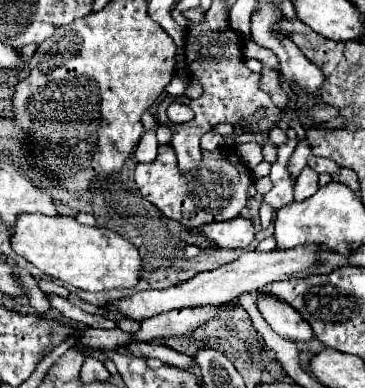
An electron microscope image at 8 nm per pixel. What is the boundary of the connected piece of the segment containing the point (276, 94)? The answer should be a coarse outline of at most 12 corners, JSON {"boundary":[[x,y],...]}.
{"boundary":[[270,67],[260,73],[260,89],[280,109],[286,109],[286,93],[278,73]]}

